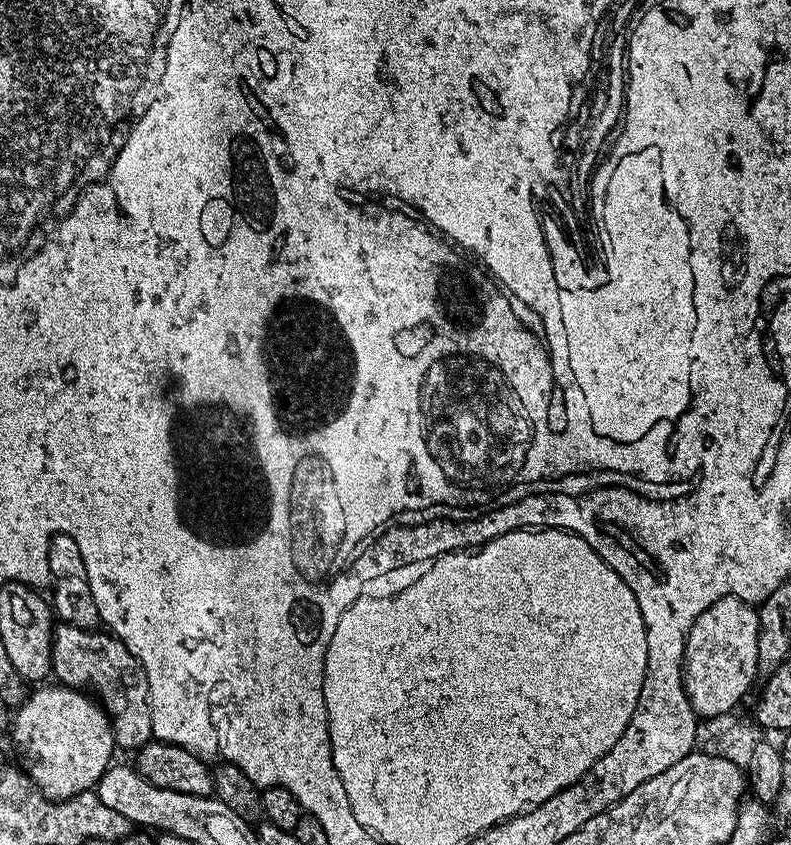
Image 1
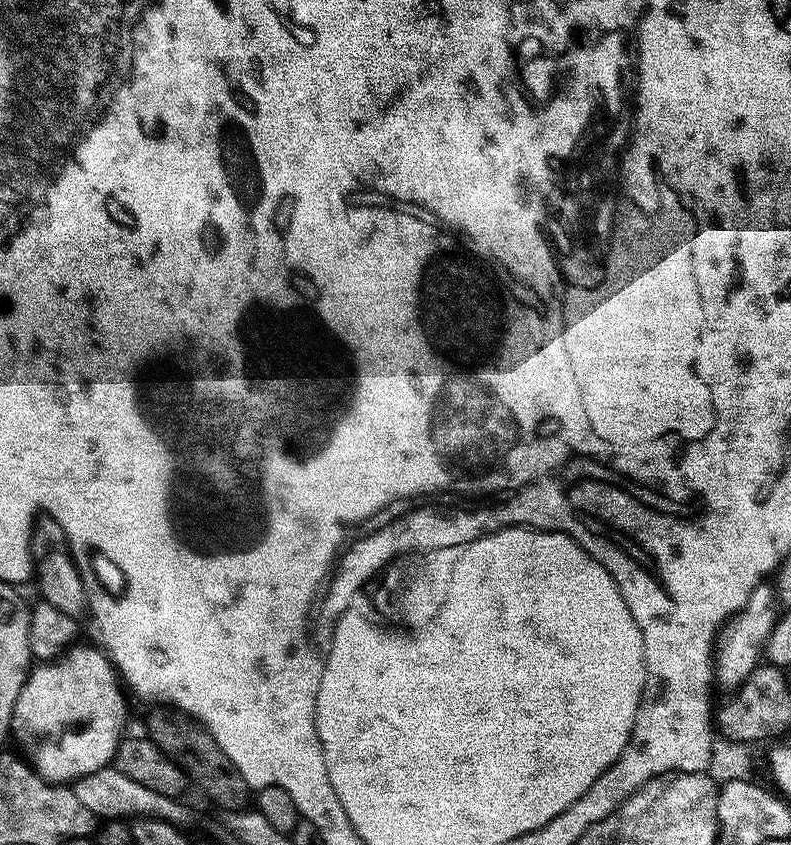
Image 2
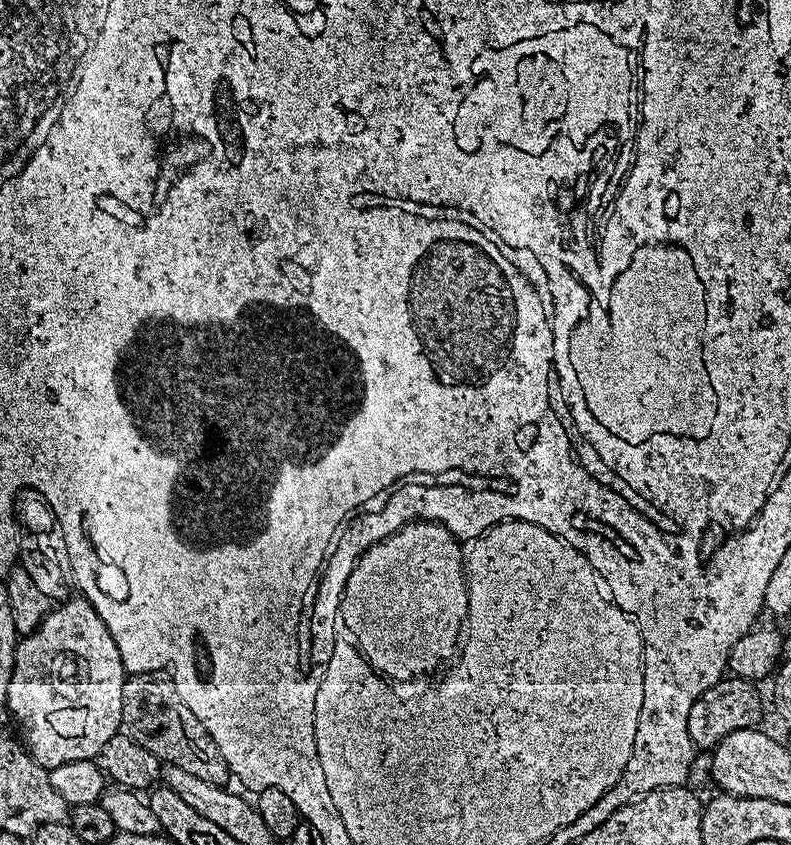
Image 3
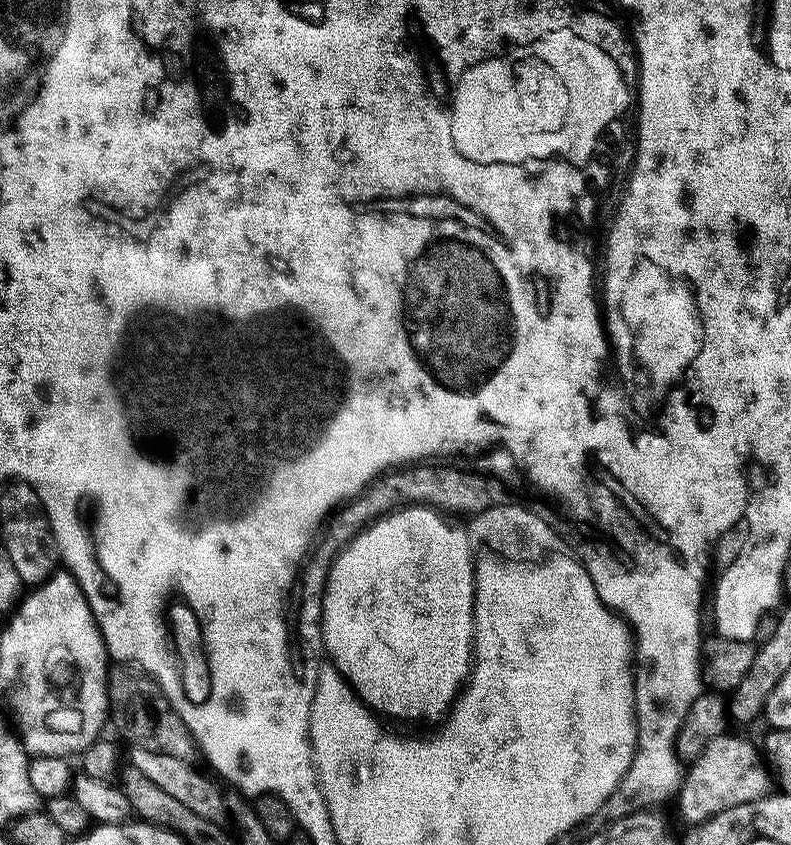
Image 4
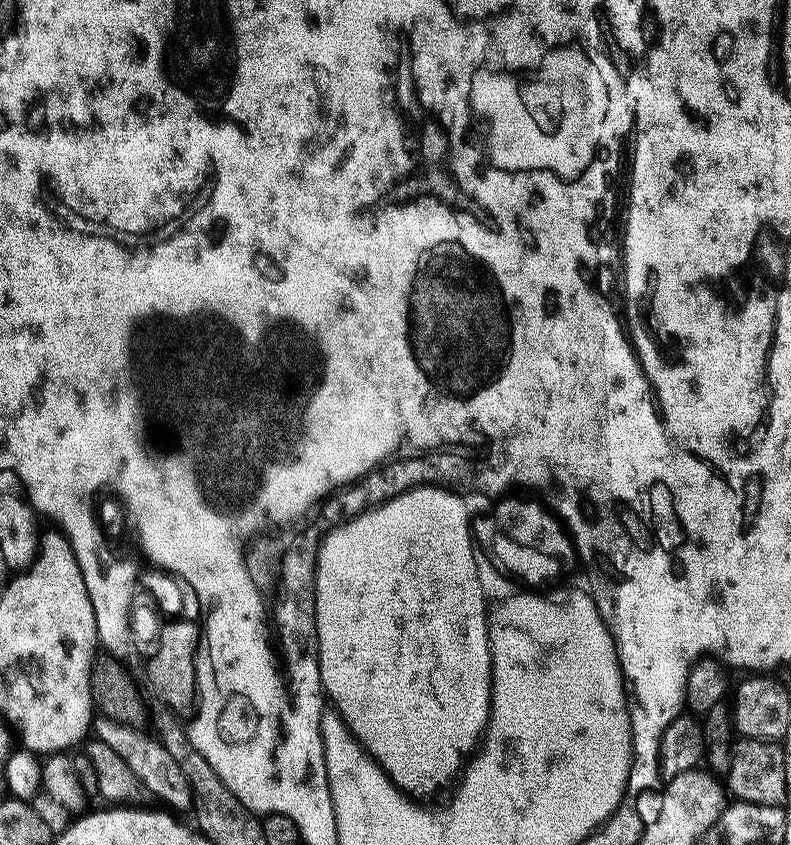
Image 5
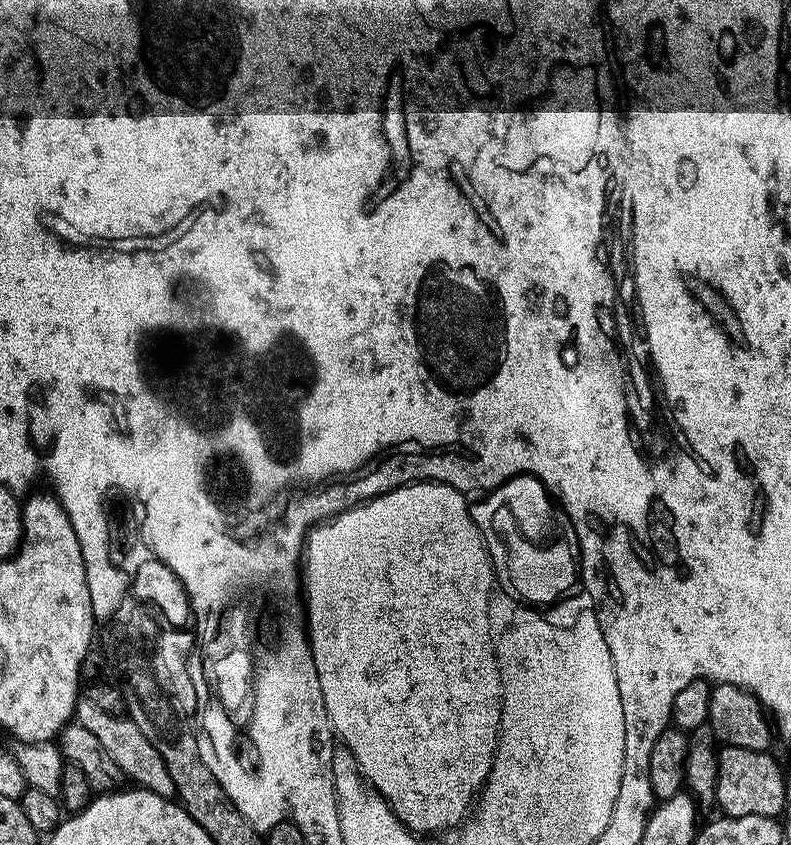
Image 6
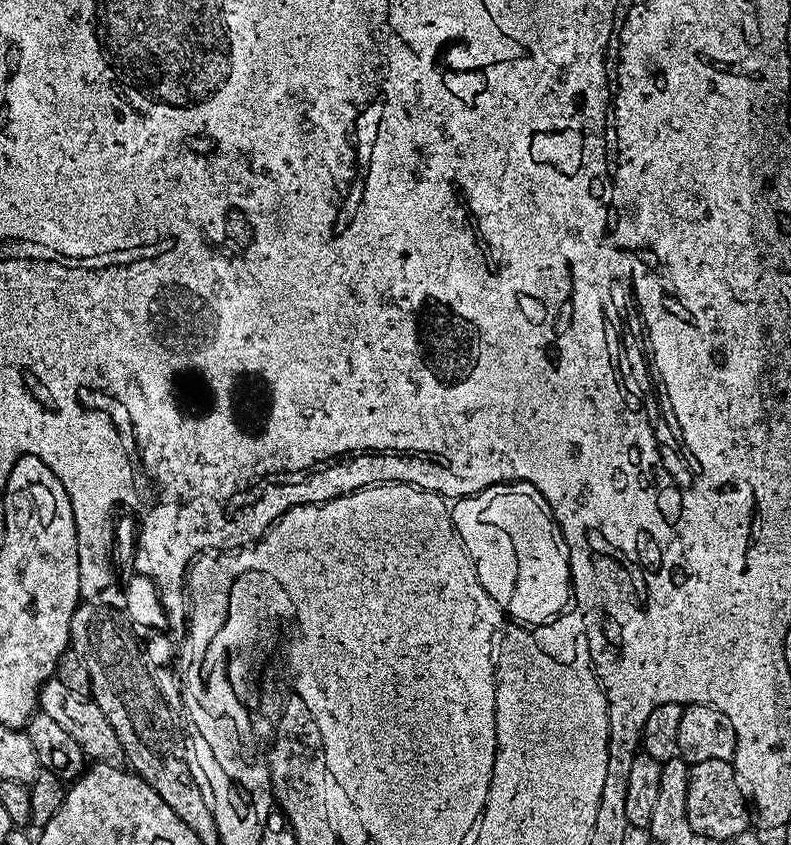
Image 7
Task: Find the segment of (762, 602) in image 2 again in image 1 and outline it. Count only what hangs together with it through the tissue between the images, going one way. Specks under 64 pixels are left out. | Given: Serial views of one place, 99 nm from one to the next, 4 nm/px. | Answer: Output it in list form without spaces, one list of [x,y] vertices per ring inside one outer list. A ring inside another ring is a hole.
[[[724,596],[718,602],[713,604],[703,612],[692,623],[692,629],[688,631],[688,641],[684,647],[684,689],[690,698],[690,706],[696,711],[697,717],[709,718],[716,715],[729,715],[733,710],[732,707],[747,694],[752,688],[752,683],[755,682],[756,676],[760,672],[760,663],[758,662],[758,634],[760,632],[760,613],[753,605],[749,604],[747,600],[740,600],[737,596]]]

